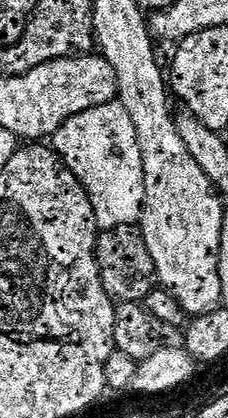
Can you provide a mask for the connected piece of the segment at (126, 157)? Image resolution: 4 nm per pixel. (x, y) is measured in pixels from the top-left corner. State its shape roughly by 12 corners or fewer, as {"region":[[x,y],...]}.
{"region":[[122,103],[53,137],[103,230],[138,225],[145,174]]}

